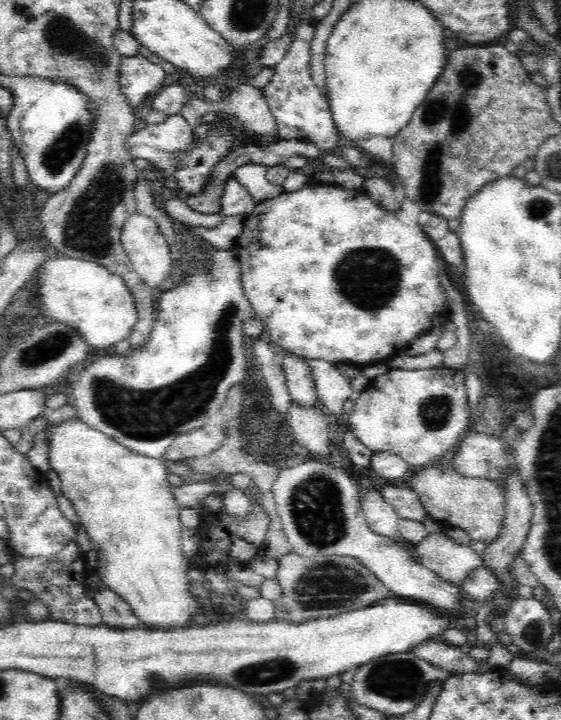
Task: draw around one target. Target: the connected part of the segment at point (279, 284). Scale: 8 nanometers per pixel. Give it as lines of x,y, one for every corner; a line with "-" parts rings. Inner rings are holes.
384,159
374,160
380,168
384,170
383,177
394,187
396,201
400,203
400,212
389,211
380,206
375,200
368,198
362,189
345,189
338,184
309,183
305,187
293,191
283,191
278,196
272,197
272,206
264,214
251,213
243,219
242,233
237,238
233,253
239,258
241,266
241,285
248,297
255,316
258,317
266,328
266,336
271,342
281,346
286,352
294,353
306,360
326,360
337,365
368,366
378,364
388,359
396,352
403,352
410,344
411,340
418,338
434,326
441,326
448,317
448,303
446,293
440,287
440,267
441,262
438,249
431,238
423,231
419,225
419,214
421,209
418,205
407,200
405,186
394,172
390,161

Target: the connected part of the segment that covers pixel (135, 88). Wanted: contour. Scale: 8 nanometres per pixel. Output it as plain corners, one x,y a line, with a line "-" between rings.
142,54
123,57
120,64
119,83
130,106
136,108
146,102
150,92
164,87
166,71

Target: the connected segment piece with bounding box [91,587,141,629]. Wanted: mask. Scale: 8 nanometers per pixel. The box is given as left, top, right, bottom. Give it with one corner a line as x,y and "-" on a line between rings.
104,587
97,592
91,592
93,601
101,612
102,622
108,627
129,629
140,627
140,618
132,611
132,607
116,592

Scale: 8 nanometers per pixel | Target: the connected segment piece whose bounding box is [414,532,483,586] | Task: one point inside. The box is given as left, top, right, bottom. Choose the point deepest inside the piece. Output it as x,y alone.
451,561

